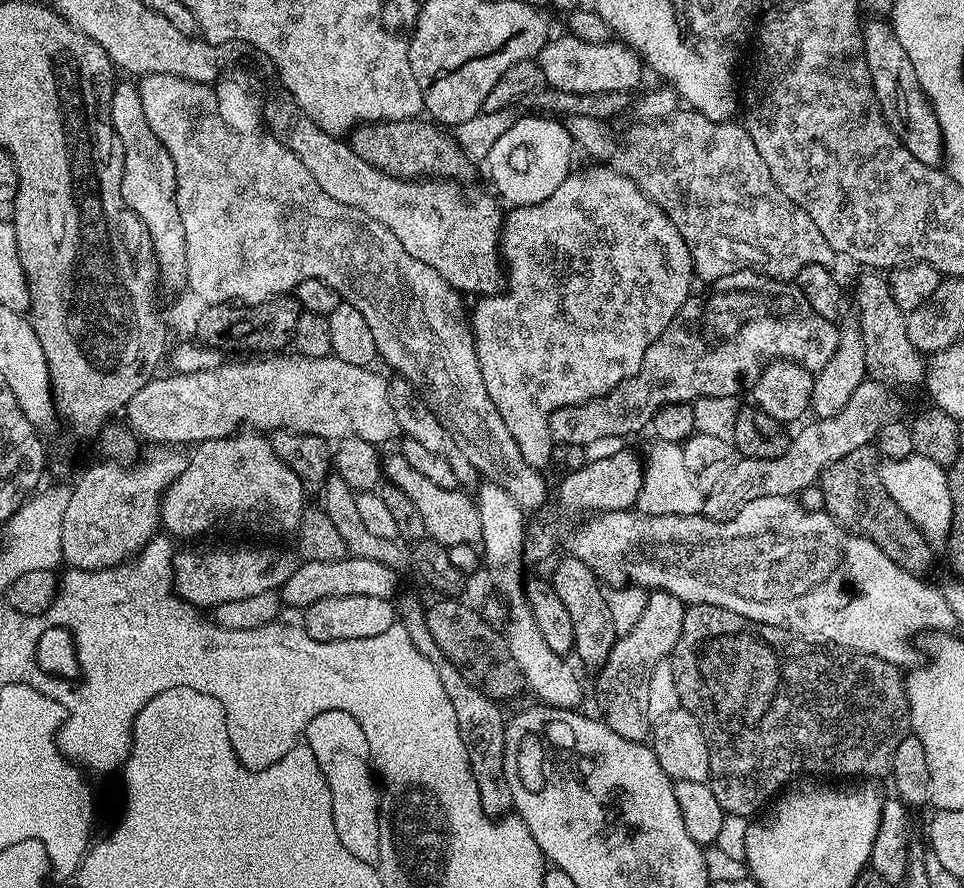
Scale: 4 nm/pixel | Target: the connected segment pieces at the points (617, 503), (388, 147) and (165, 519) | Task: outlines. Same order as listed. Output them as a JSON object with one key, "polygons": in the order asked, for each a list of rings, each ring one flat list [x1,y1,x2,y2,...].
{"polygons":[[[623,450,611,454,610,457,599,458,597,461,587,461,578,470,567,473,560,484,560,489,555,489,554,496,560,499,560,504,568,512,588,512,587,514,599,514,602,512,623,512,631,509,639,498,644,480,644,467,641,457,635,456,629,450]],[[420,118,386,120,383,124,373,124,371,127,361,126,350,136,354,154,399,180,447,178,453,182,464,182,470,167,468,155,456,145,447,131,441,130,435,123,423,124,422,121]],[[241,430,230,436,201,440,193,452,196,453,191,453,186,470,164,491,160,502,160,519,173,537,204,536,207,532,257,532,260,536,288,537,295,533,306,507,306,489,298,474,274,454,267,435,256,430]]]}

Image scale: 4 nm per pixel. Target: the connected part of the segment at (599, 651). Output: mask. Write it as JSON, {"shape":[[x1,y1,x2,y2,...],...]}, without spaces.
{"shape":[[564,554,550,573,550,579,558,599,566,605,570,618,574,621,574,656,577,656,588,668,599,670,610,658,610,650,617,642,618,633,614,626,614,617,610,615,610,606,604,597,601,581,578,558]]}

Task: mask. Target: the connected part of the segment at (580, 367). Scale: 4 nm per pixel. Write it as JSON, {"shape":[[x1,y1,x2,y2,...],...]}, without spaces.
{"shape":[[612,166,596,167,600,168,588,168,585,172,569,171,562,186,558,186,558,190,550,194,550,198,542,202,513,207,512,213,509,211,505,215,504,227,500,230,500,255,503,267,506,269,506,287,494,296,480,296,477,304,472,308,470,332,476,345,478,366,482,370,482,382,486,382,486,394,490,394,494,406,498,406,498,414,502,414,502,422,506,422,510,434,514,434,514,442,518,442,518,450,524,461,537,470,549,467,552,458,554,437,550,425,554,410,562,406,584,404,587,400,604,396,610,390,614,390,614,386,638,374,646,358,646,350,650,350,650,346,662,334,662,330,670,326,678,310,694,292,692,288,694,269,690,250,682,234,678,234,678,226,670,222,664,209,657,206,631,178,622,175]]}

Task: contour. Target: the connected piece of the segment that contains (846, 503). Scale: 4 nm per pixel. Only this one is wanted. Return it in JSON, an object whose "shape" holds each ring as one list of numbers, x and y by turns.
{"shape":[[863,448,854,450,851,454,846,454,846,458,838,458,838,462,834,462,822,473,818,486,824,495,823,511,847,532,874,542,874,546,878,546,878,550,882,550,886,558,890,558,911,576,923,577,924,571,932,564,933,549,910,522,910,518,902,514,890,494,886,494,877,465,868,461,868,454]]}

